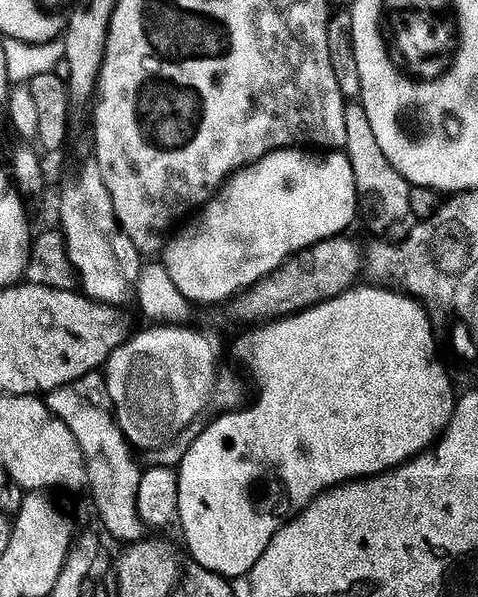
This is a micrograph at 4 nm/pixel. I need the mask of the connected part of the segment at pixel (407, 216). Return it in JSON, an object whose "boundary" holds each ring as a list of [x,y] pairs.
{"boundary":[[[348,100],[344,104],[344,115],[346,116],[346,144],[342,147],[344,153],[350,160],[350,168],[354,172],[357,191],[368,198],[372,198],[372,206],[376,209],[376,224],[388,240],[399,240],[405,238],[407,233],[417,222],[410,206],[410,183],[386,160],[382,153],[382,147],[374,137],[370,129],[370,119],[366,117],[366,108],[359,100]]]}

